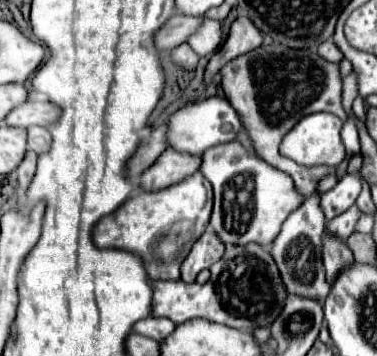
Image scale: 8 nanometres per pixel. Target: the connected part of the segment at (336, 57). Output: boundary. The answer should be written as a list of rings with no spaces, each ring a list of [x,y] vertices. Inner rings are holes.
[[[328,40],[328,42],[322,42],[320,46],[318,46],[318,54],[326,60],[326,62],[342,62],[342,52],[336,48],[336,44],[332,42],[332,40]]]

